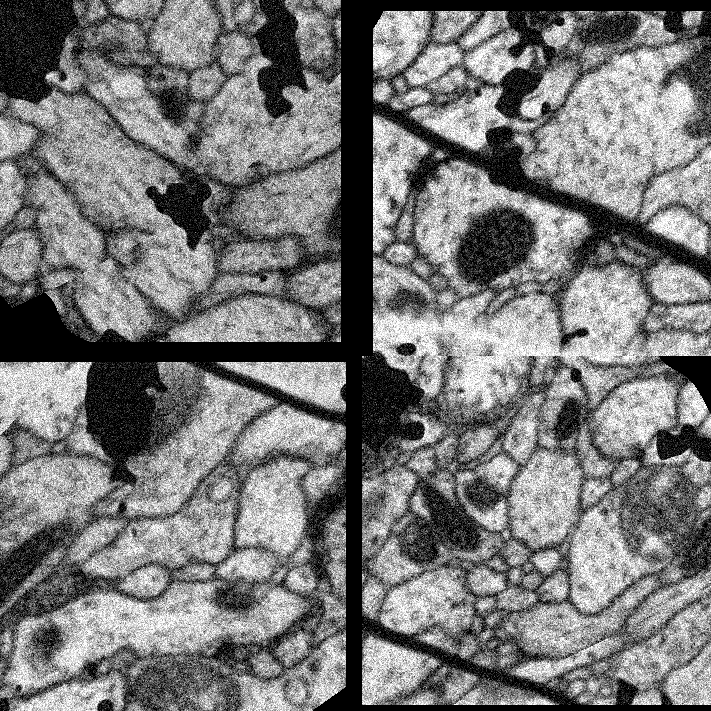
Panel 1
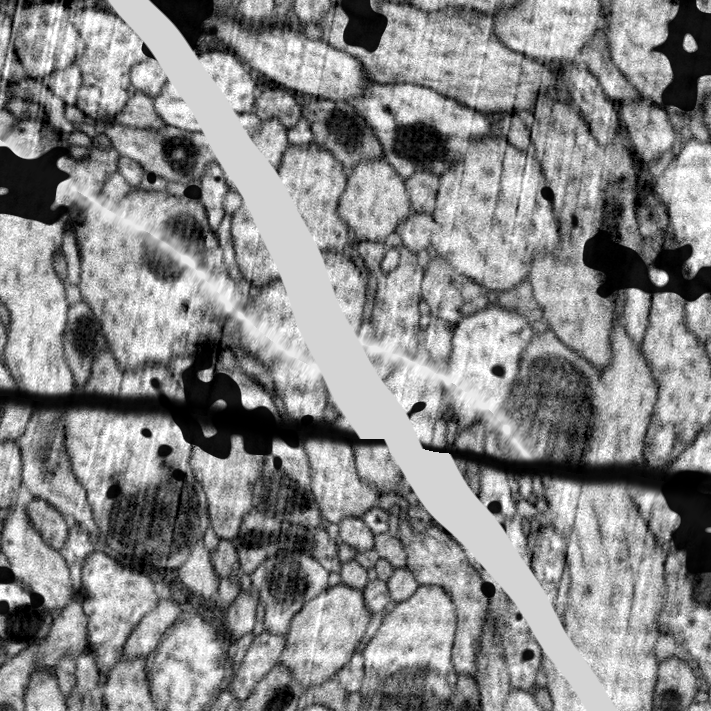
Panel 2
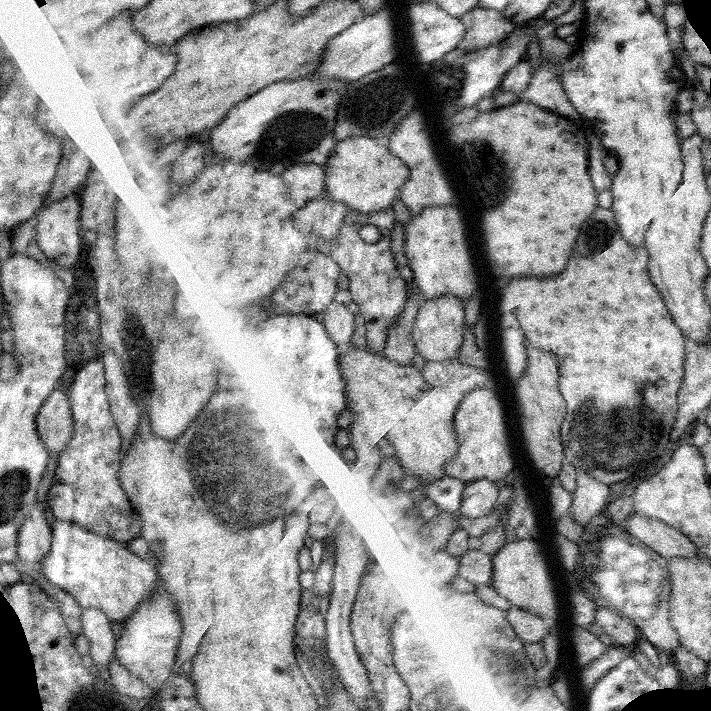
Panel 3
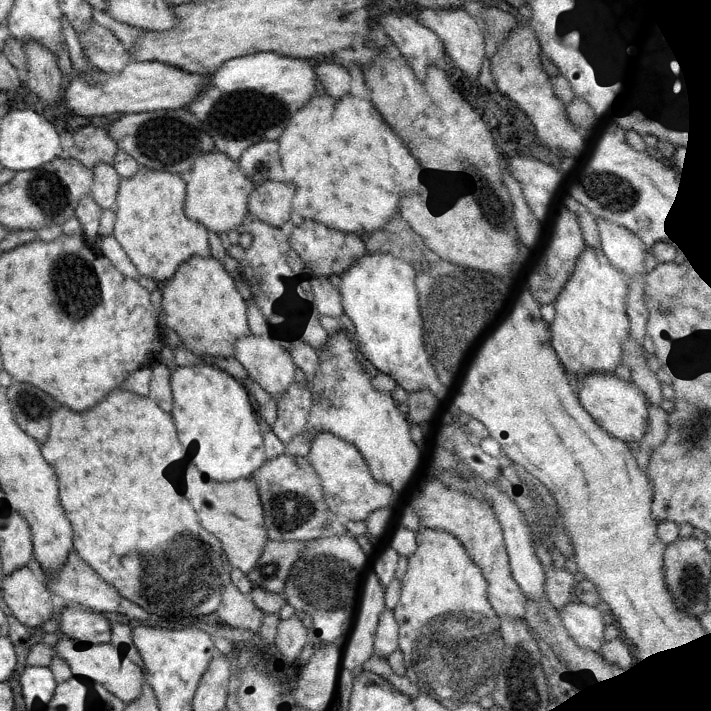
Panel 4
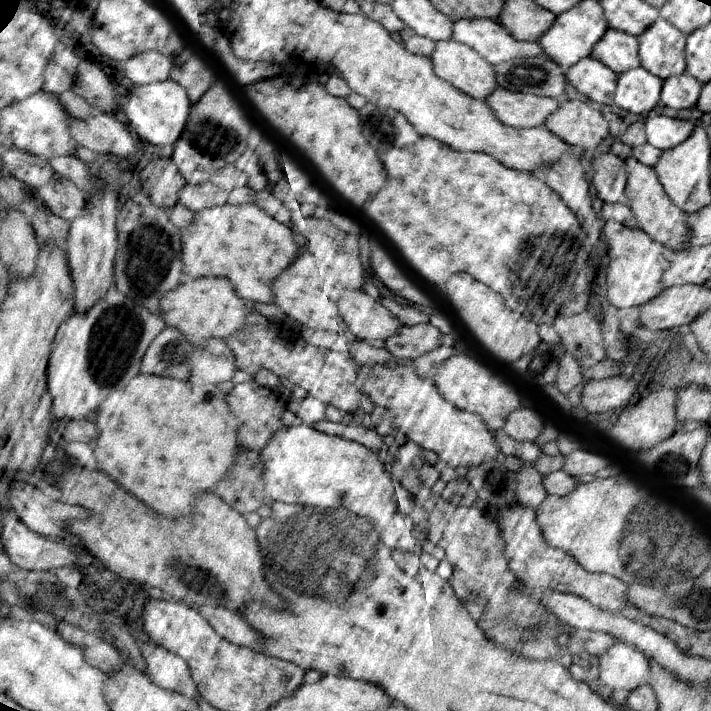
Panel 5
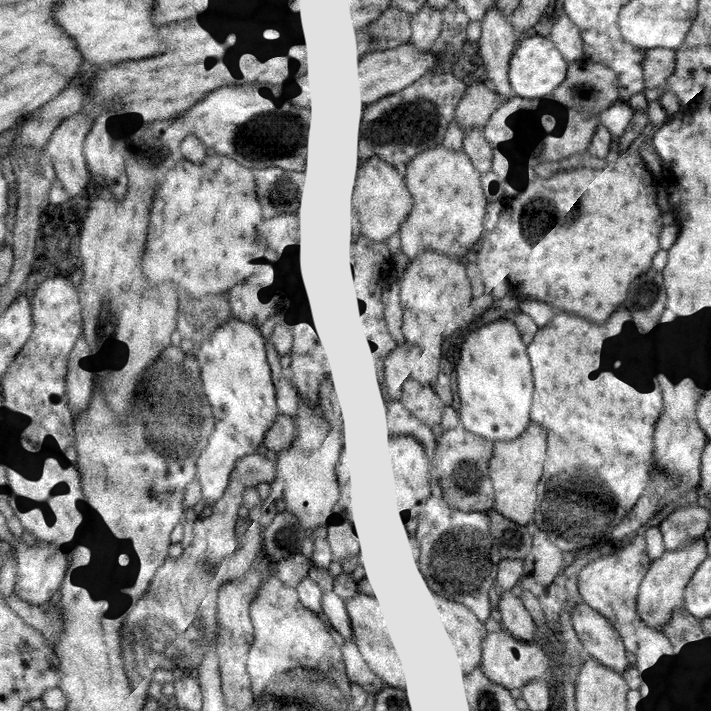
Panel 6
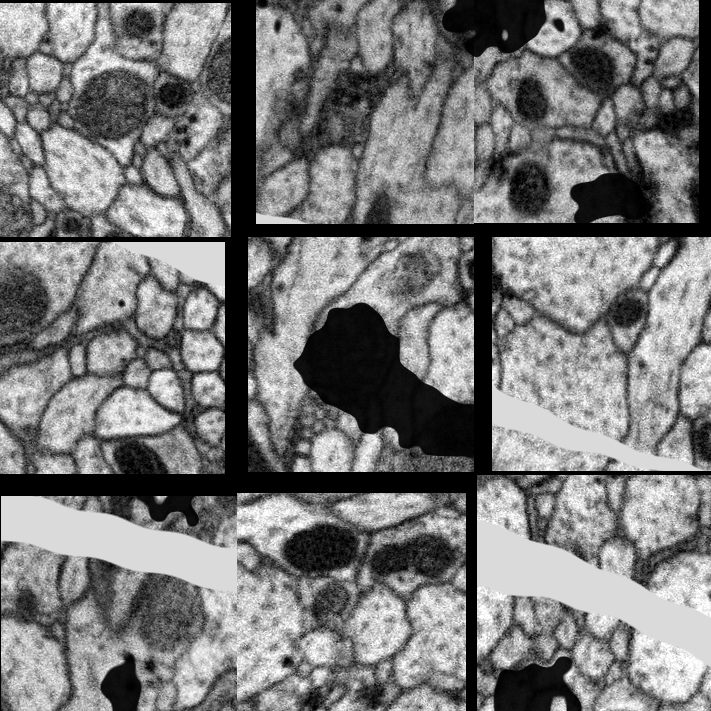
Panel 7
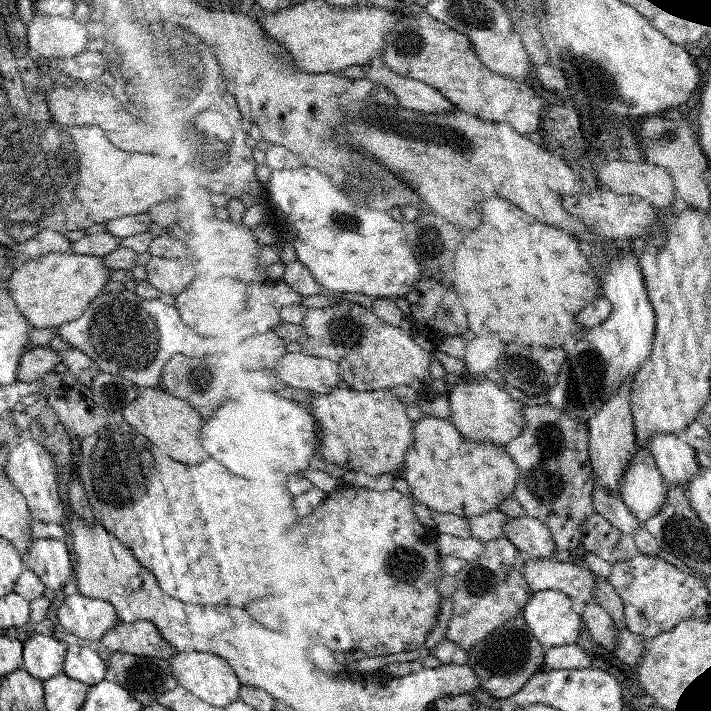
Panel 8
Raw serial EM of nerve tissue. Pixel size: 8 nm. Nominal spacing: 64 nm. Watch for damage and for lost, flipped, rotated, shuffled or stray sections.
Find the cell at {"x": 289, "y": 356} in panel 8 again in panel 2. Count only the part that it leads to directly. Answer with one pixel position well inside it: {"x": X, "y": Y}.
{"x": 301, "y": 391}

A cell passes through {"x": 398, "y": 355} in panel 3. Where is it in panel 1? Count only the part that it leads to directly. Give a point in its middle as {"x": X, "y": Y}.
{"x": 703, "y": 317}

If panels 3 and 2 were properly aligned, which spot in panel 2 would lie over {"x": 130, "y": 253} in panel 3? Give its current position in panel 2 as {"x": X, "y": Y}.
{"x": 591, "y": 179}

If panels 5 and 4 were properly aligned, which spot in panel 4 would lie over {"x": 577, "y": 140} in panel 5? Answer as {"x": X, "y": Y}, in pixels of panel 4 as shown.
{"x": 46, "y": 600}

